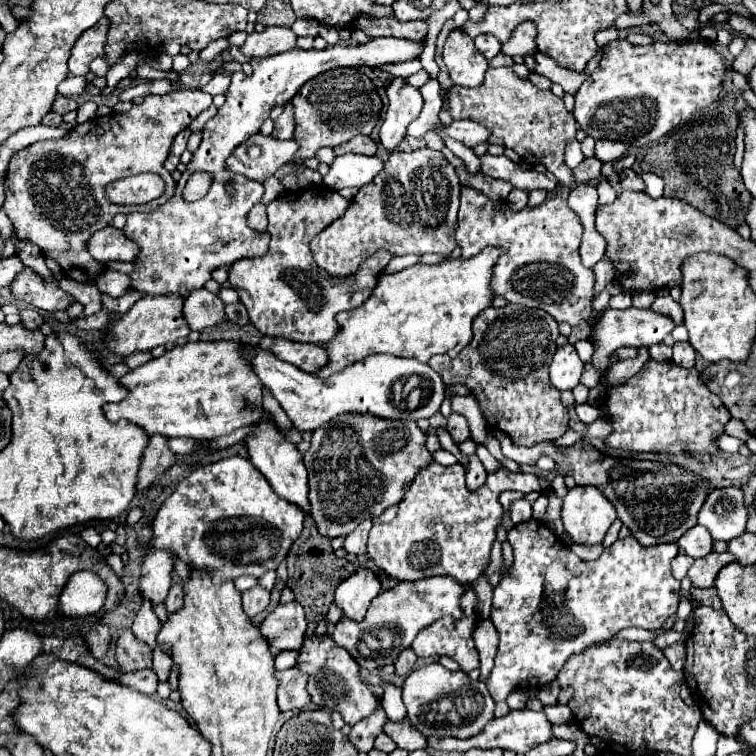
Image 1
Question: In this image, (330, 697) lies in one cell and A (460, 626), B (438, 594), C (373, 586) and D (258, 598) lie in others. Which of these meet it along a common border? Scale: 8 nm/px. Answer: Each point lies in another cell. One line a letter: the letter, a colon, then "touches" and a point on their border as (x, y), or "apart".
A: apart
B: touches (346, 650)
C: apart
D: apart

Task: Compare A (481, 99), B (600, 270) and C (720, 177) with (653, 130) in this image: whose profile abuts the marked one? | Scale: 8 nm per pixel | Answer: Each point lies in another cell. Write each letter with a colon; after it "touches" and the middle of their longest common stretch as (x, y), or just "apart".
A: touches (575, 120)
B: apart
C: touches (686, 119)

